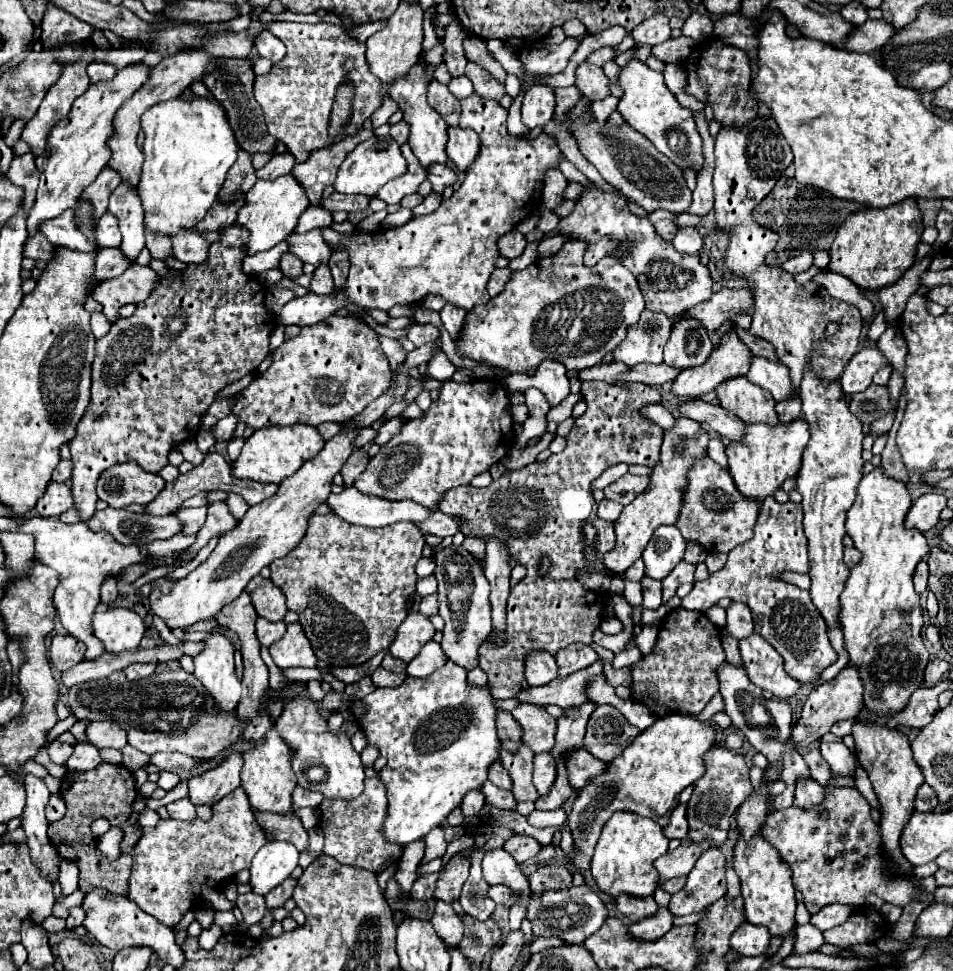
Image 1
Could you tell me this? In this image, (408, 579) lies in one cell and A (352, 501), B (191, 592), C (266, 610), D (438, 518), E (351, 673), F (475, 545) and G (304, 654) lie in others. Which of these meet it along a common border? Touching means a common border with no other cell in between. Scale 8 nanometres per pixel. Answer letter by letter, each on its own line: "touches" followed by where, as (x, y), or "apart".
A: touches (369, 526)
B: touches (296, 546)
C: touches (281, 590)
D: touches (418, 529)
E: touches (363, 663)
F: apart
G: touches (308, 639)

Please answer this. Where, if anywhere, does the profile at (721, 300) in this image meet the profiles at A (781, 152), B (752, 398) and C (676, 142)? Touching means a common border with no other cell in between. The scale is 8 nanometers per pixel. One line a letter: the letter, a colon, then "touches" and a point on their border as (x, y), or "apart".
A: touches (752, 306)
B: apart
C: apart

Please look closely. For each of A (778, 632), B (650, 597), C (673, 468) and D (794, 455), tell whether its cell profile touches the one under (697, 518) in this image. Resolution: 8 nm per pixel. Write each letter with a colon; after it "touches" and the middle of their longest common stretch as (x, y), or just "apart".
A: touches (752, 532)
B: apart
C: touches (685, 485)
D: touches (739, 489)

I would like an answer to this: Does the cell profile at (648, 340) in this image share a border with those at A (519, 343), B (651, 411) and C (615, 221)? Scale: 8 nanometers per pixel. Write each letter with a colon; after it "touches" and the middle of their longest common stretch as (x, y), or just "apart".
A: touches (627, 329)
B: apart
C: touches (659, 311)

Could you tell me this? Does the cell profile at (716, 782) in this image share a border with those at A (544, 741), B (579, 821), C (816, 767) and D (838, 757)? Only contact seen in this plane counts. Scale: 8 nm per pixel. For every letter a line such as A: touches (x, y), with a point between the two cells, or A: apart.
A: apart
B: touches (703, 763)
C: apart
D: apart

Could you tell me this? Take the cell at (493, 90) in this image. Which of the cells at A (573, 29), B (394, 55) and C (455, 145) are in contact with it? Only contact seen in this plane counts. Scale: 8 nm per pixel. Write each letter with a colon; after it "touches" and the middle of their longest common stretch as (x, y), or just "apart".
A: apart
B: apart
C: apart

